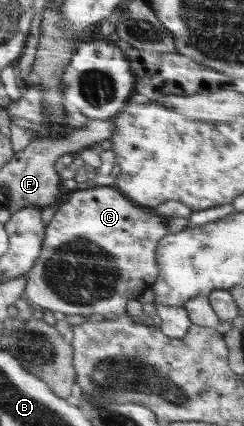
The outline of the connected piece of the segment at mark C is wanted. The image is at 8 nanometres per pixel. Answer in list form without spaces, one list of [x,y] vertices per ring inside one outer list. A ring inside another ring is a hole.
[[[96,186],[95,188],[87,188],[85,190],[76,190],[69,195],[68,199],[57,207],[56,213],[49,221],[49,224],[45,226],[45,236],[42,246],[42,251],[32,266],[32,270],[28,272],[28,283],[26,283],[25,294],[29,301],[38,304],[41,308],[51,310],[54,313],[62,313],[64,315],[80,315],[88,317],[90,315],[102,315],[102,316],[118,316],[125,315],[127,312],[127,304],[130,301],[138,300],[142,293],[146,292],[157,281],[158,278],[158,264],[156,259],[156,248],[158,242],[167,233],[167,219],[154,213],[153,210],[142,206],[131,198],[128,198],[124,193],[118,190],[116,187],[108,186]]]

